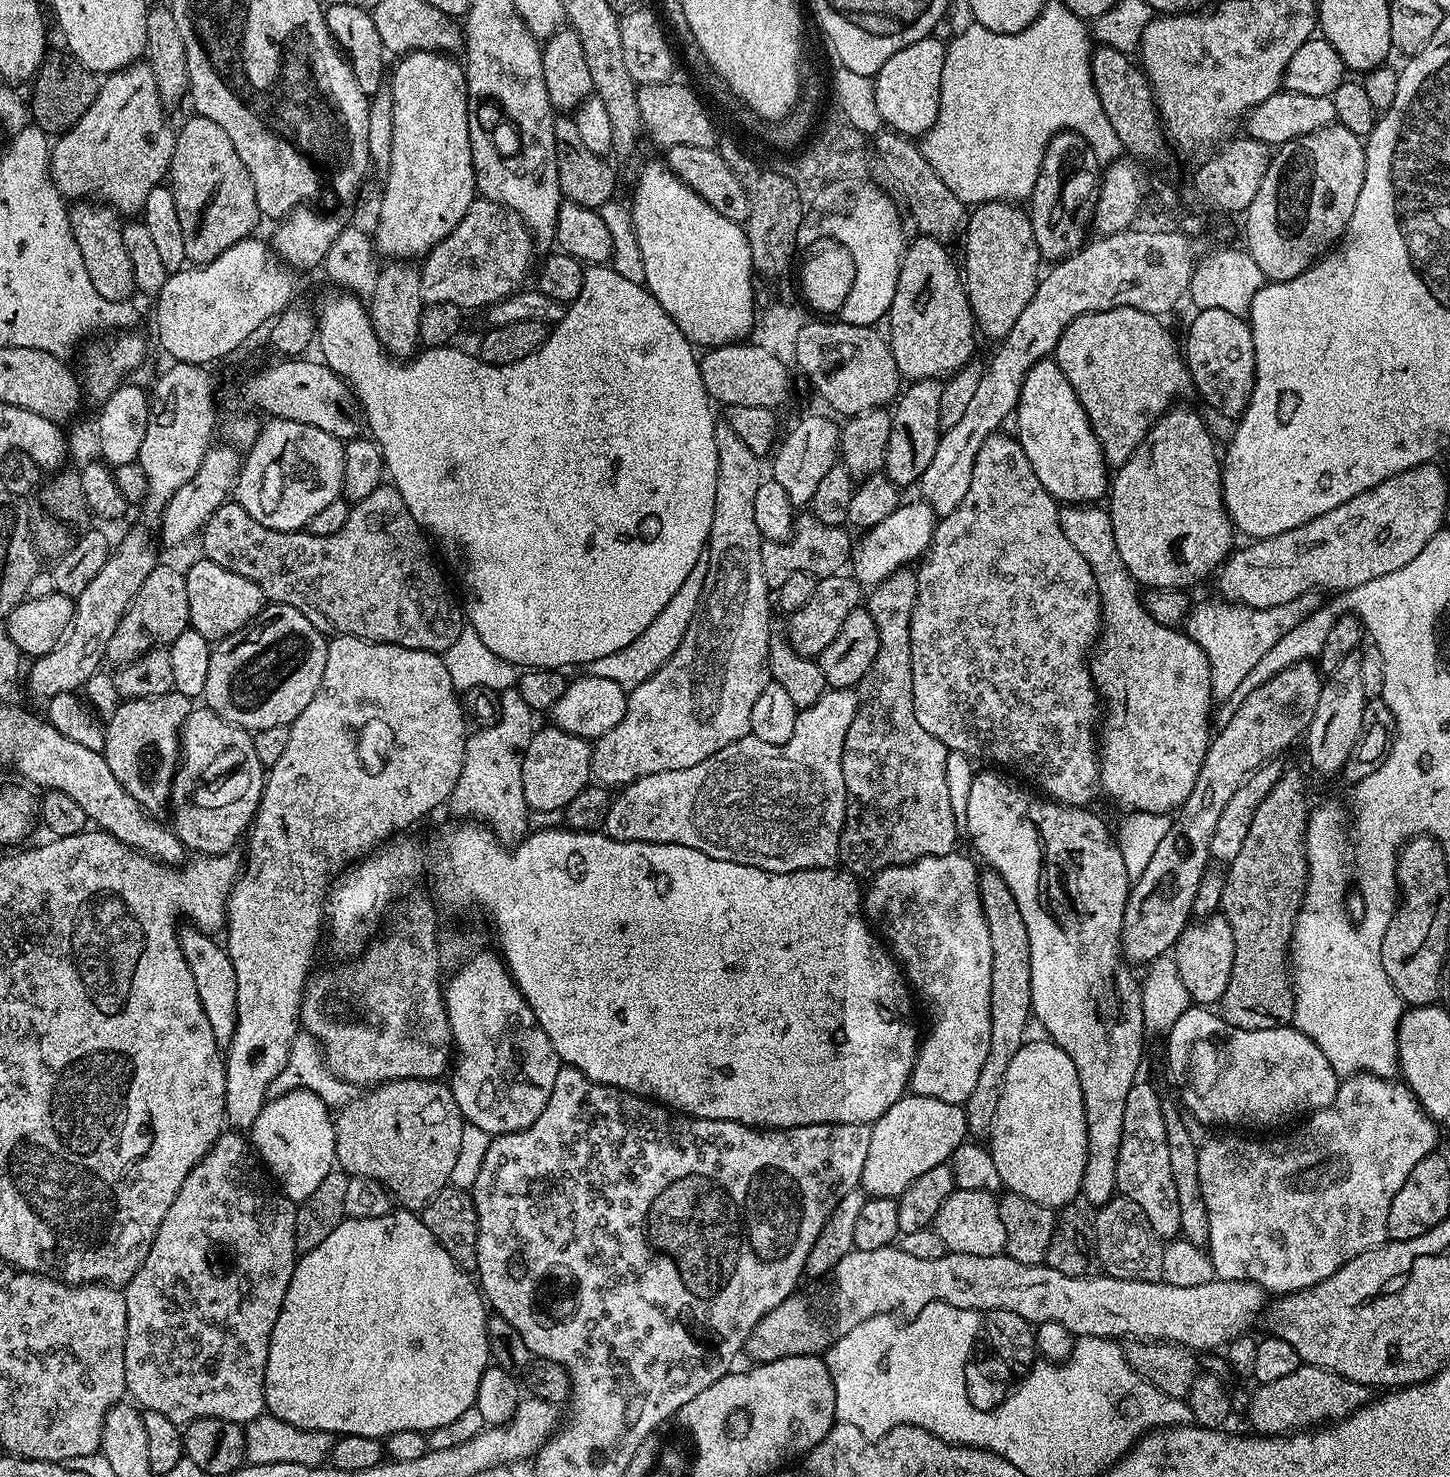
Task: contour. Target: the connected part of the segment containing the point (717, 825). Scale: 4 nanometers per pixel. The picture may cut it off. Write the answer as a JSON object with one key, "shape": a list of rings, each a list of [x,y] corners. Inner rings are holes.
{"shape":[[[828,688],[814,702],[814,706],[797,711],[794,722],[794,734],[790,734],[790,742],[785,744],[771,744],[762,742],[762,738],[751,734],[743,736],[738,742],[730,742],[722,750],[718,750],[710,758],[698,762],[698,766],[690,766],[682,770],[666,770],[639,776],[630,784],[625,784],[615,793],[614,799],[609,803],[608,813],[602,825],[603,831],[610,838],[622,842],[650,842],[651,844],[677,844],[690,846],[694,850],[702,850],[715,860],[738,862],[746,866],[761,868],[767,872],[797,872],[798,870],[814,870],[815,868],[835,868],[840,858],[840,835],[844,829],[846,818],[846,782],[842,778],[842,750],[846,742],[846,730],[850,722],[854,722],[856,713],[856,692],[850,688]]]}

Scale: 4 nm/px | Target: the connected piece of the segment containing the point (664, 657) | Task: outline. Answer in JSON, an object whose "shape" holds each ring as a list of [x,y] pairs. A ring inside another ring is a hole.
{"shape":[[[702,555],[698,558],[694,570],[690,570],[690,578],[686,578],[684,588],[678,590],[678,594],[674,594],[674,598],[670,598],[670,602],[666,602],[666,610],[662,610],[660,617],[642,635],[634,638],[634,642],[630,642],[630,646],[626,646],[614,654],[606,654],[606,658],[598,658],[587,664],[587,675],[610,678],[610,682],[618,682],[618,686],[622,686],[625,690],[636,688],[642,682],[649,680],[672,657],[674,650],[678,650],[690,622],[696,617],[707,573],[708,558],[707,555]]]}

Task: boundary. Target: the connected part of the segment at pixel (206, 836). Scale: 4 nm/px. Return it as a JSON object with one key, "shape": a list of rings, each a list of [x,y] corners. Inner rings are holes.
{"shape":[[[206,706],[197,707],[188,716],[180,733],[180,762],[176,777],[172,780],[171,827],[184,844],[185,849],[202,856],[223,856],[231,853],[236,843],[245,839],[260,809],[260,799],[264,793],[266,769],[258,762],[258,753],[254,751],[253,733],[221,718],[217,712],[211,712]]]}

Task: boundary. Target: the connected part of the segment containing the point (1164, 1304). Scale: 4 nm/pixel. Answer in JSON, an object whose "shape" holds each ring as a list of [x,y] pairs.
{"shape":[[[889,1246],[882,1250],[862,1250],[857,1252],[853,1250],[850,1254],[846,1254],[846,1258],[842,1258],[842,1262],[838,1262],[838,1266],[834,1266],[834,1270],[829,1272],[826,1279],[817,1288],[812,1288],[809,1292],[797,1290],[784,1299],[778,1306],[774,1306],[774,1310],[770,1310],[761,1318],[754,1330],[750,1334],[748,1341],[744,1343],[744,1352],[746,1356],[752,1359],[756,1364],[768,1364],[771,1360],[781,1360],[787,1356],[814,1356],[817,1354],[827,1353],[828,1347],[831,1344],[836,1344],[838,1338],[842,1338],[842,1334],[850,1334],[850,1330],[854,1330],[854,1326],[858,1326],[858,1322],[866,1322],[866,1318],[874,1318],[881,1314],[897,1314],[901,1312],[901,1317],[911,1318],[917,1316],[922,1309],[930,1306],[934,1302],[941,1300],[950,1306],[958,1306],[966,1310],[974,1310],[977,1314],[983,1314],[990,1310],[998,1310],[1005,1308],[1006,1310],[1014,1310],[1014,1314],[1022,1314],[1022,1318],[1026,1318],[1034,1326],[1045,1324],[1047,1320],[1050,1322],[1058,1322],[1062,1326],[1066,1326],[1066,1330],[1071,1332],[1073,1337],[1079,1338],[1081,1336],[1107,1336],[1109,1338],[1131,1338],[1133,1340],[1169,1340],[1172,1344],[1180,1344],[1183,1348],[1190,1348],[1197,1353],[1207,1353],[1209,1350],[1220,1350],[1227,1346],[1230,1341],[1235,1340],[1238,1336],[1243,1336],[1249,1331],[1248,1328],[1256,1319],[1261,1319],[1262,1313],[1266,1308],[1266,1293],[1262,1286],[1258,1286],[1249,1280],[1211,1280],[1202,1286],[1170,1286],[1159,1280],[1154,1282],[1142,1282],[1141,1280],[1123,1280],[1122,1278],[1114,1278],[1107,1274],[1097,1274],[1095,1276],[1067,1276],[1058,1270],[1048,1267],[1047,1263],[1043,1264],[1023,1264],[1014,1258],[1010,1258],[1006,1254],[998,1256],[983,1256],[982,1254],[958,1254],[957,1252],[947,1252],[942,1258],[934,1258],[934,1262],[922,1260],[922,1258],[914,1258],[910,1254],[906,1254],[906,1250],[902,1250],[899,1246]]]}

